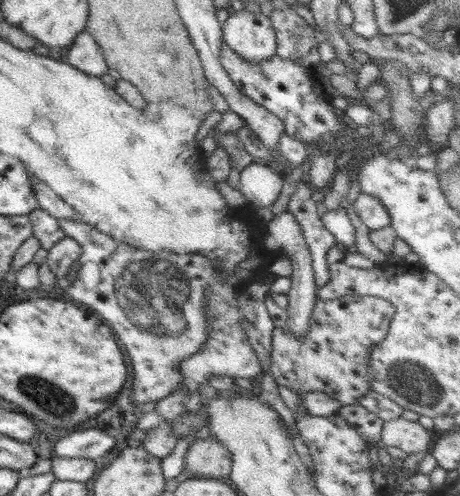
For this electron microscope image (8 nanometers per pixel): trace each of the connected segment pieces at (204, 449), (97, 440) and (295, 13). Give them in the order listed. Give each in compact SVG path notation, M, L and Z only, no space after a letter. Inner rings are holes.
M210 436L204 439L189 440L187 449L184 456L184 468L196 478L219 479L229 476L231 452L219 440Z
M86 428L71 432L55 444L53 454L60 458L87 458L93 461L104 456L115 445L116 439L100 429Z
M295 7L274 9L269 19L275 30L276 55L301 64L306 70L314 70L316 64L320 64L321 61L320 42L298 9Z

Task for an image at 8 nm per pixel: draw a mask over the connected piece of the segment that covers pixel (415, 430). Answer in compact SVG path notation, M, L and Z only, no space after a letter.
M398 417L383 422L381 445L396 446L409 455L415 452L428 452L435 438L436 434L424 429L419 422Z

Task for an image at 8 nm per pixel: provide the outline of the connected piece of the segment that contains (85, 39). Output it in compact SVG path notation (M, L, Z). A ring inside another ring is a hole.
M84 30L72 41L65 61L90 76L101 78L109 68L103 51L103 48Z

